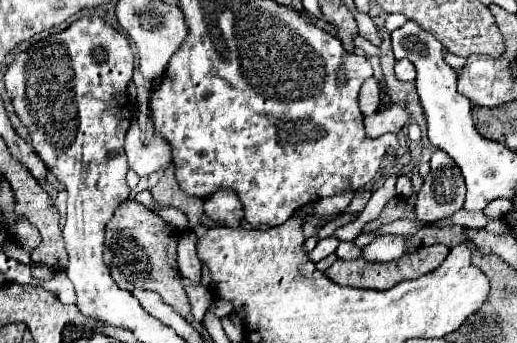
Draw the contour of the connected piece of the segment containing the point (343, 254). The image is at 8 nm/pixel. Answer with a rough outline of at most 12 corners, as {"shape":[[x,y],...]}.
{"shape":[[341,242],[337,258],[353,260],[361,256],[361,248],[353,242]]}

